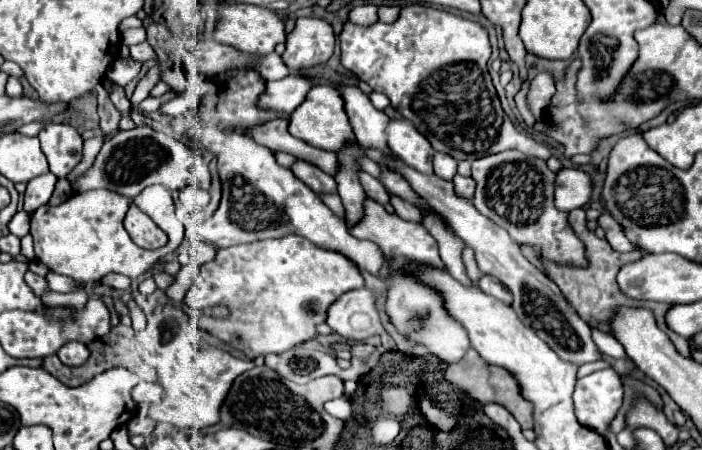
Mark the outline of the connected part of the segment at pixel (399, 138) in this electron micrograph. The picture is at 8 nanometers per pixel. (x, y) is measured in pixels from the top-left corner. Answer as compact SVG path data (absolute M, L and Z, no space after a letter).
M390 120L386 128L386 144L408 166L424 174L432 174L434 150L408 120Z

